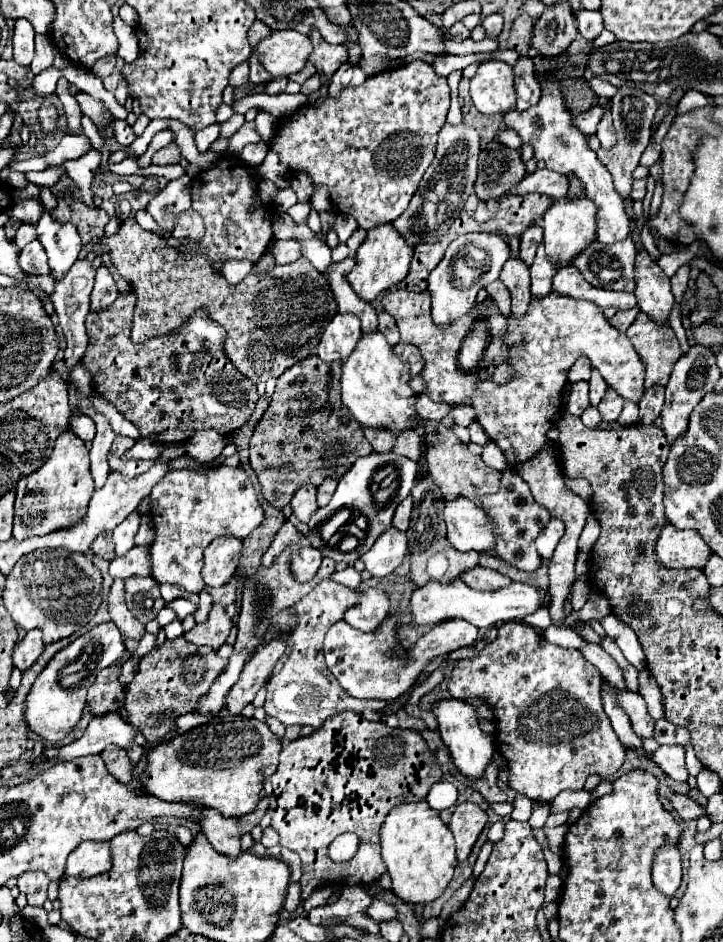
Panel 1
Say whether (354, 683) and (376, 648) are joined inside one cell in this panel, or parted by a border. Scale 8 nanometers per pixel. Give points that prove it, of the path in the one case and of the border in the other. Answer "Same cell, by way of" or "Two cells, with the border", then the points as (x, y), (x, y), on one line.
Same cell, by way of (362, 663)

